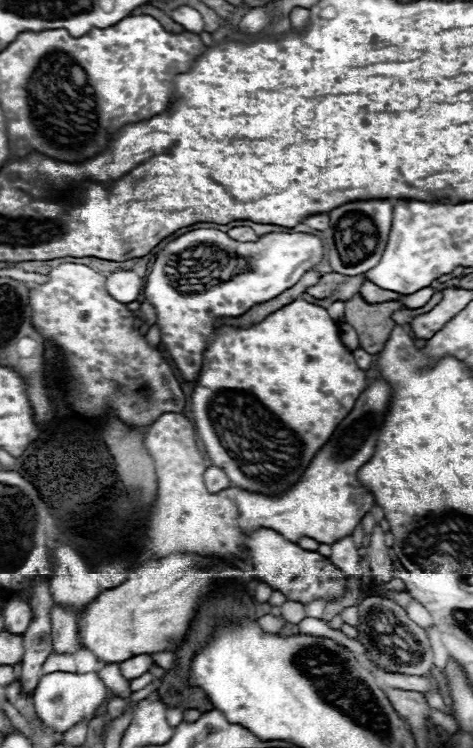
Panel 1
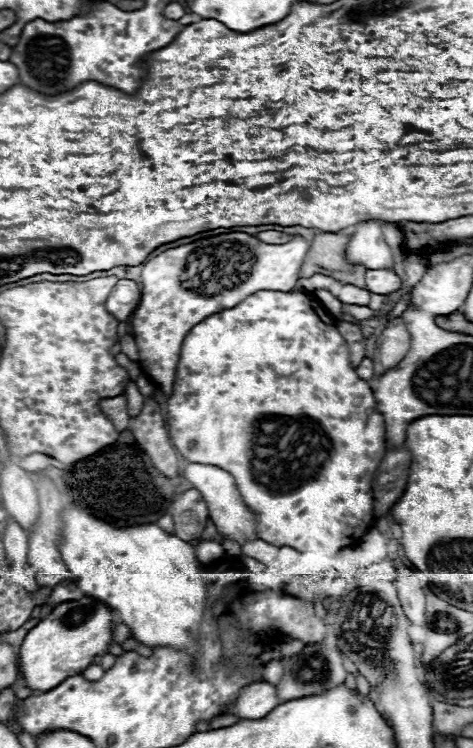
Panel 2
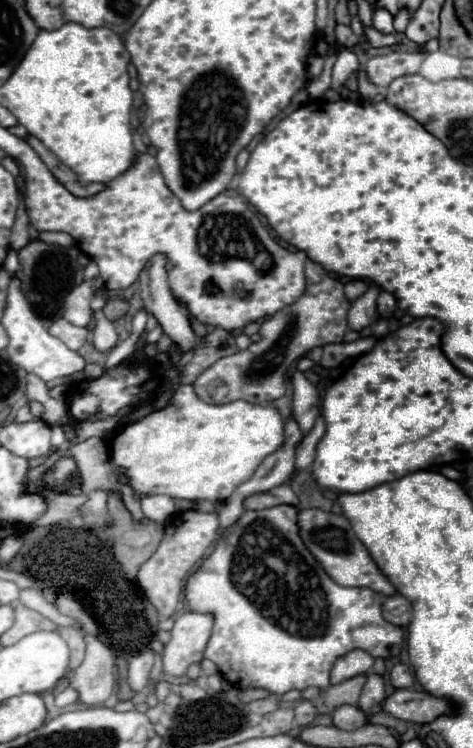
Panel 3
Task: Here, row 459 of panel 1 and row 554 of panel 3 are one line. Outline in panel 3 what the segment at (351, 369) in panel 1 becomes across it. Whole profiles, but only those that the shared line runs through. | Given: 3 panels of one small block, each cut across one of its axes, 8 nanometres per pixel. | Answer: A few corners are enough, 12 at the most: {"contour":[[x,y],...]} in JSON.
{"contour":[[296,506],[248,510],[186,580],[238,690],[392,658],[384,596],[336,584]]}

